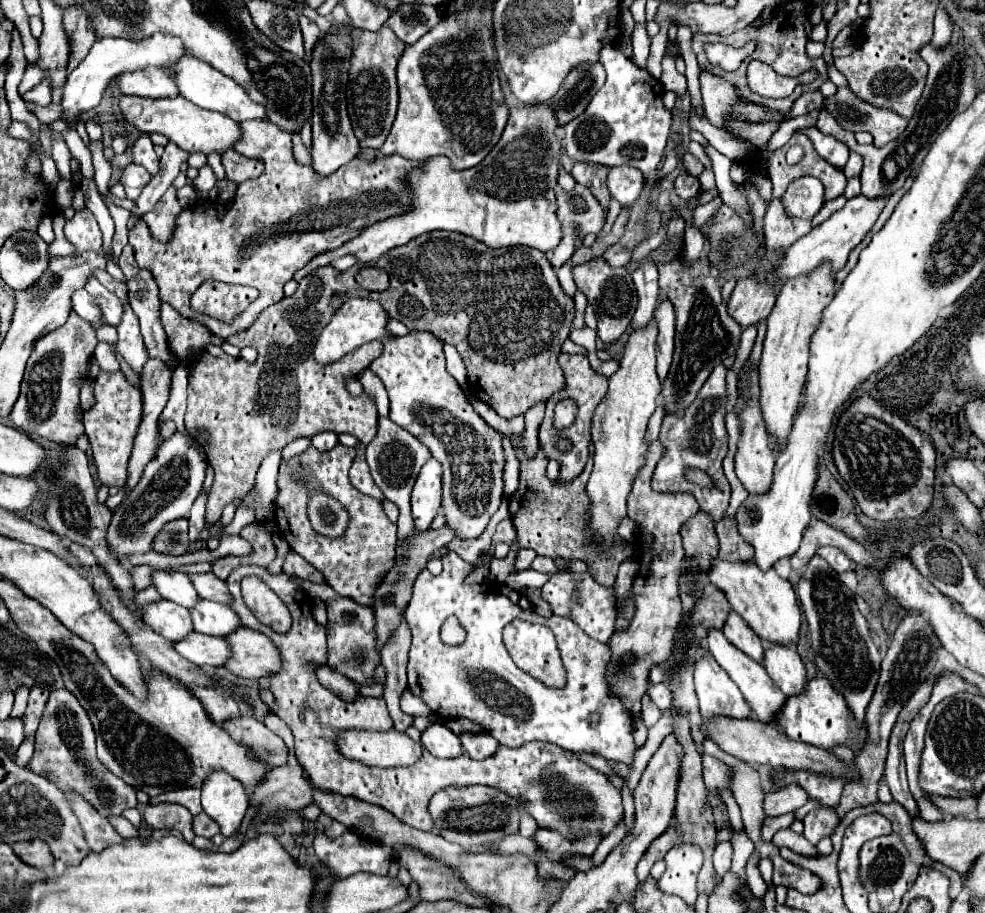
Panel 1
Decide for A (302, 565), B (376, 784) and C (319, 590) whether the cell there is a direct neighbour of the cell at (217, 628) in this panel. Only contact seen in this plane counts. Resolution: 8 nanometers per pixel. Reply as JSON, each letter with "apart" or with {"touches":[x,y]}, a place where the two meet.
{"A":"apart","B":{"touches":[237,614]},"C":"apart"}

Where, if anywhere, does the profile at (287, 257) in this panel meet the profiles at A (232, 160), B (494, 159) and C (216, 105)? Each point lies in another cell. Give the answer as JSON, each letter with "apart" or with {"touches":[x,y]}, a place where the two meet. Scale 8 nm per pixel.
{"A":{"touches":[254,159]},"B":{"touches":[369,225]},"C":{"touches":[253,119]}}

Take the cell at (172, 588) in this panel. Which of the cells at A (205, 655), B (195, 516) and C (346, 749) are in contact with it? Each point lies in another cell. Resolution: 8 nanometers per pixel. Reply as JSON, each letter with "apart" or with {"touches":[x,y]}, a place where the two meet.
{"A":"apart","B":"apart","C":"apart"}

